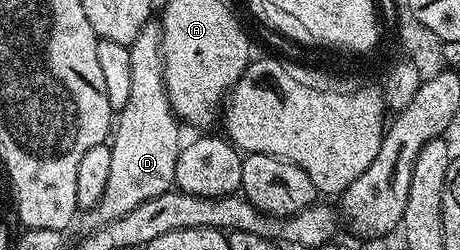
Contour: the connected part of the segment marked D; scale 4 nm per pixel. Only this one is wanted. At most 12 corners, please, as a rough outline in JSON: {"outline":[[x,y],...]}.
{"outline":[[161,25],[129,45],[131,95],[111,171],[100,226],[174,187],[183,147],[165,93]]}

